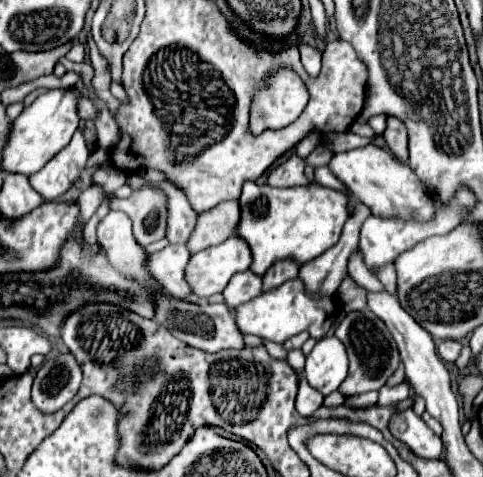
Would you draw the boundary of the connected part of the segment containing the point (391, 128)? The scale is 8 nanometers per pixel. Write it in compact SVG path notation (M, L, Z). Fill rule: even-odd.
M388 118L388 128L384 132L384 140L386 140L390 152L400 162L408 160L408 134L406 134L406 128L404 128L404 124L400 120Z

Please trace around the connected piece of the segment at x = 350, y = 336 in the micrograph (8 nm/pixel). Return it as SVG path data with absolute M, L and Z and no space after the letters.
M370 310L348 312L336 328L336 338L346 346L346 354L350 360L348 376L338 388L340 394L344 394L346 398L354 394L364 394L370 390L380 390L400 364L400 354L394 344L394 338L390 336L382 320L378 320L378 316L374 316Z

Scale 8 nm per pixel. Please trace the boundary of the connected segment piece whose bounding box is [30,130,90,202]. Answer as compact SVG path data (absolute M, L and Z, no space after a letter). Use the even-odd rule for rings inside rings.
M78 130L70 144L62 148L62 152L58 152L58 156L54 156L54 160L42 168L42 172L30 176L32 188L42 196L44 202L60 198L78 180L88 156L90 150L86 148L86 140Z

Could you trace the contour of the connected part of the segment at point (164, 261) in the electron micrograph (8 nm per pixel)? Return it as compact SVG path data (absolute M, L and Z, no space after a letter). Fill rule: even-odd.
M168 244L160 252L152 252L146 256L146 272L154 278L166 292L174 292L174 296L192 294L186 288L186 280L182 278L182 270L188 264L190 254L182 244Z

